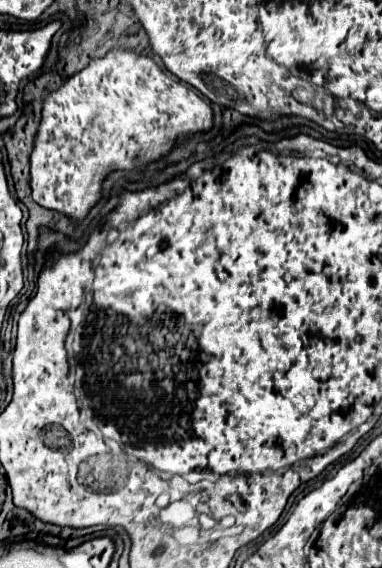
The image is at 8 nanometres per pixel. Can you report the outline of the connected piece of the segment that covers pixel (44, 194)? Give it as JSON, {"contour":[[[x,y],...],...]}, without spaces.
{"contour":[[[130,47],[112,49],[104,57],[92,59],[82,71],[74,73],[60,89],[44,99],[42,119],[30,155],[32,197],[40,207],[58,211],[74,223],[82,223],[90,209],[102,199],[102,181],[112,171],[144,171],[150,163],[168,157],[178,141],[206,133],[212,127],[212,105],[186,83],[166,75],[148,55],[140,55]]]}

